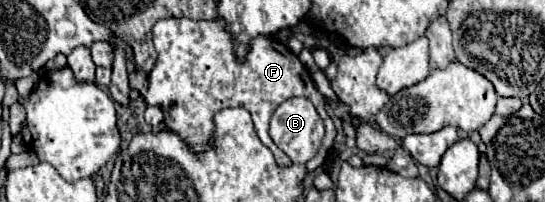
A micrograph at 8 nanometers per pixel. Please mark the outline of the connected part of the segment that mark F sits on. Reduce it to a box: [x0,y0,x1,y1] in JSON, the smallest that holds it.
[143,18,335,172]

